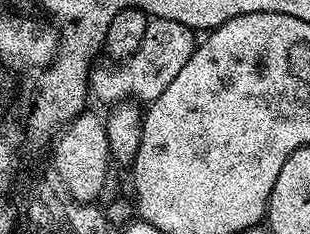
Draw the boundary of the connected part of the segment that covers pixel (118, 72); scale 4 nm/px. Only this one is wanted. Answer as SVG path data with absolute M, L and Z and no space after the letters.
M167 18L150 19L139 50L126 60L110 63L110 68L94 67L89 73L89 91L92 99L102 100L105 106L122 102L151 102L171 86L175 74L187 66L195 47L194 29L183 26L183 22L171 22Z

